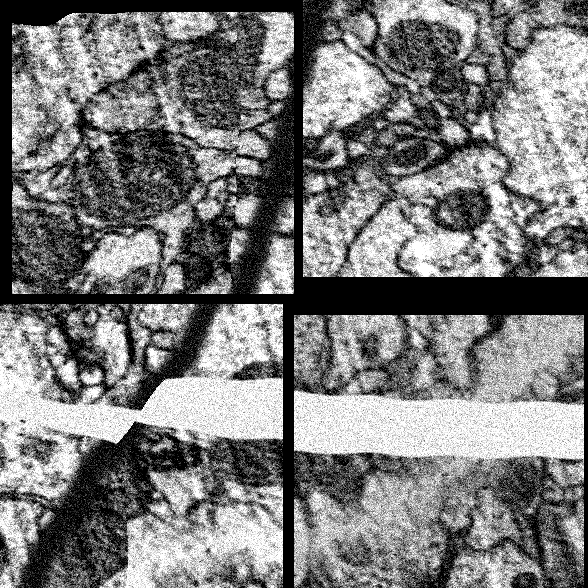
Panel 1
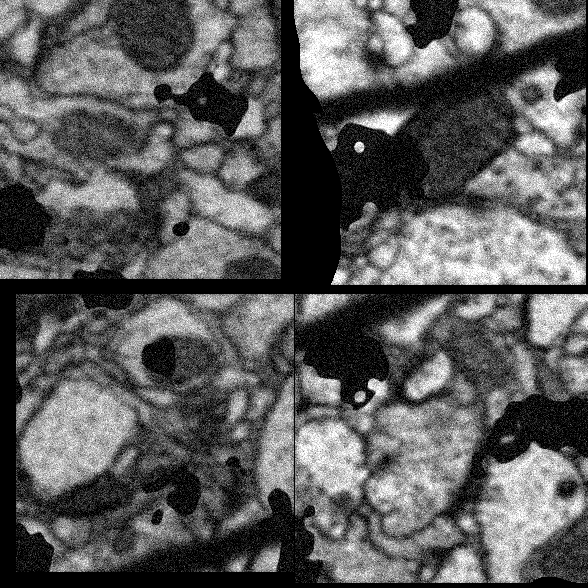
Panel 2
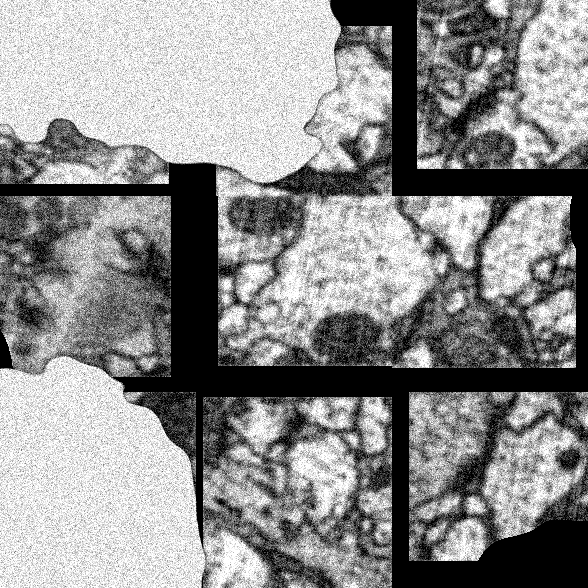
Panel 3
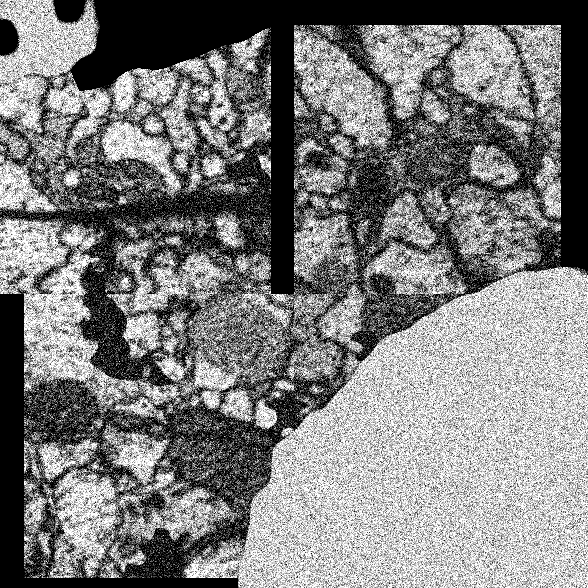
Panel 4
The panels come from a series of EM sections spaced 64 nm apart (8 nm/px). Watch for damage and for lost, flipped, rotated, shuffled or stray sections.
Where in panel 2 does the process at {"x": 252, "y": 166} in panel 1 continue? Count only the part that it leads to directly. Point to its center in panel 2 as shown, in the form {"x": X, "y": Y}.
{"x": 205, "y": 158}

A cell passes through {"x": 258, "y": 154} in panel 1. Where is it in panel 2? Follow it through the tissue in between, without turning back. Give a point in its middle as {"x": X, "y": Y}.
{"x": 194, "y": 127}

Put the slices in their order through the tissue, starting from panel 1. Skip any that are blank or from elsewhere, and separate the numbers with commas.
1, 4, 3, 2

